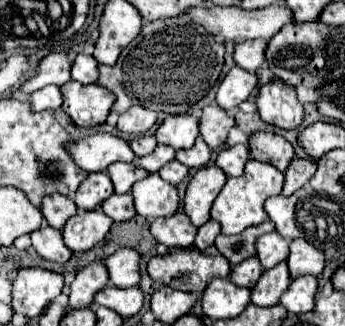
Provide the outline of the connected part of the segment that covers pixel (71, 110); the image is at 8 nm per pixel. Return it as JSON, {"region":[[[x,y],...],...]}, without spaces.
{"region":[[[69,80],[61,88],[63,110],[77,126],[97,126],[103,124],[115,96],[99,84],[79,84]]]}

